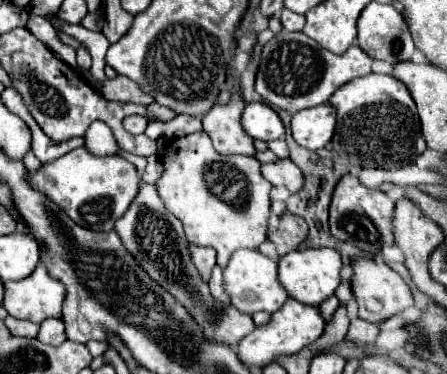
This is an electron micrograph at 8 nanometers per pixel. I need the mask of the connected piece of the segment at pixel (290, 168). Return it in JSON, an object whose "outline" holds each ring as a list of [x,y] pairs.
{"outline":[[[288,158],[272,162],[272,164],[264,164],[262,166],[262,176],[272,186],[284,186],[292,194],[296,194],[300,190],[300,186],[304,186],[304,174],[300,174],[300,168]]]}

